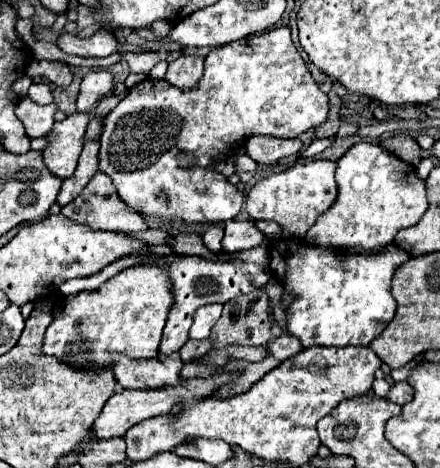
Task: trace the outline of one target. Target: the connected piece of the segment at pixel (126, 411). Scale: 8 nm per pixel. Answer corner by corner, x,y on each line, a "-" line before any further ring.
222,374
216,378
208,378
208,380
188,380
188,382
180,382
178,386
166,386
166,388
158,388
158,390
122,390
118,394
114,394
102,408
98,420
92,424
92,436
96,436
96,440
124,436
126,430
130,430
134,424
138,424
146,418
168,414
176,404
192,404
192,402
208,396
210,392
214,392
218,386
226,384
234,376
236,374

